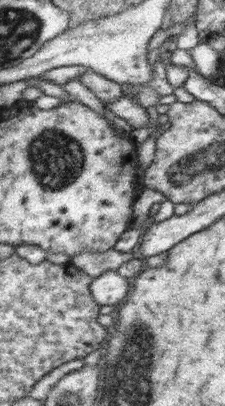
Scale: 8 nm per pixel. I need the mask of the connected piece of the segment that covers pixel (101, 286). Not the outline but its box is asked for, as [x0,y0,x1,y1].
[91,271,132,305]

